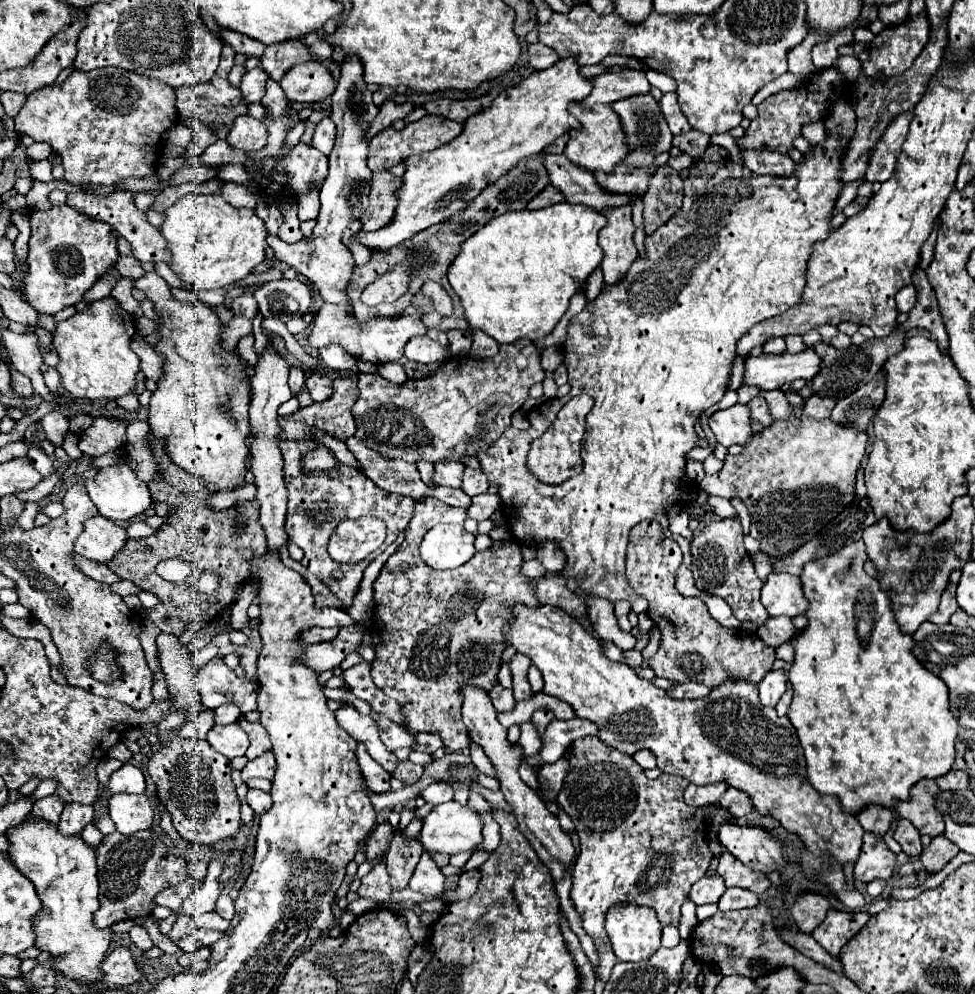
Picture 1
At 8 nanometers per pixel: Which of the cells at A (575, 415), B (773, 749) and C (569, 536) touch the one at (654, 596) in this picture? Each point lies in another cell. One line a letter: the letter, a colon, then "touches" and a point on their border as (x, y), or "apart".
A: apart
B: touches (735, 677)
C: touches (625, 562)

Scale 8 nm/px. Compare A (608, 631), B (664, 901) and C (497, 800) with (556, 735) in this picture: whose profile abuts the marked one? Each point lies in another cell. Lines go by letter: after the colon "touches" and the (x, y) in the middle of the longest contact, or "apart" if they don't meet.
A: apart
B: touches (576, 740)
C: apart

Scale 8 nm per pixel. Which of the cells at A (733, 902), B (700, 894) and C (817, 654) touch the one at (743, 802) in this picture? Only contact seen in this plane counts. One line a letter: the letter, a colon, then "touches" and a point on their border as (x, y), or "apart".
A: apart
B: apart
C: apart

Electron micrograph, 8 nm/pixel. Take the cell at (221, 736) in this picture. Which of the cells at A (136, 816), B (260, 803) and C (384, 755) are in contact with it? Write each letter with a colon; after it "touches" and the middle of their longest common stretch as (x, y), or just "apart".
A: apart
B: apart
C: apart

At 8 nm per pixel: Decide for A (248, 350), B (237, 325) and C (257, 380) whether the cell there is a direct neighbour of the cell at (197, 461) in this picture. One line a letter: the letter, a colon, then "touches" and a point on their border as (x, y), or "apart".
A: touches (242, 360)
B: touches (221, 345)
C: touches (248, 424)

